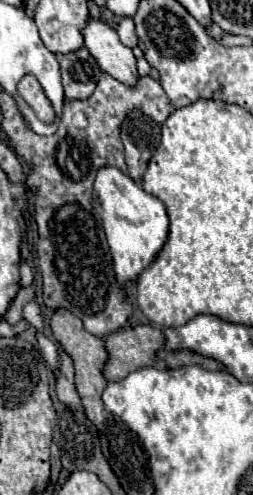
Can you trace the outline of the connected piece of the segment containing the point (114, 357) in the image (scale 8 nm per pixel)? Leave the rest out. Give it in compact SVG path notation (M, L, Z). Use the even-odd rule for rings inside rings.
M134 325L108 335L104 345L108 351L104 377L108 381L120 381L156 359L156 351L164 345L164 335L160 327Z

